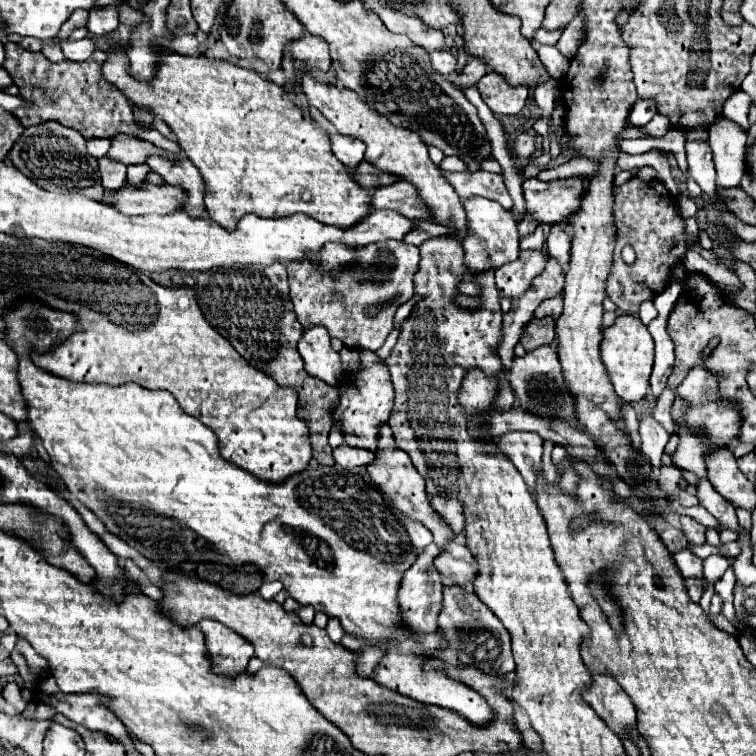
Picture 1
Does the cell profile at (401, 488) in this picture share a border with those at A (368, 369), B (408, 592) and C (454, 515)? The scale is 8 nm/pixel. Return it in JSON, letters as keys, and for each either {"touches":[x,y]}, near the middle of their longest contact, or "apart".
{"A":{"touches":[378,435]},"B":{"touches":[437,545]},"C":{"touches":[442,517]}}

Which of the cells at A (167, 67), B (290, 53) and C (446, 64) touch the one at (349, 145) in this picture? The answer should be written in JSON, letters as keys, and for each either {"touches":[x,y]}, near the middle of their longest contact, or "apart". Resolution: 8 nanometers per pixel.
{"A":{"touches":[337,157]},"B":"apart","C":"apart"}

